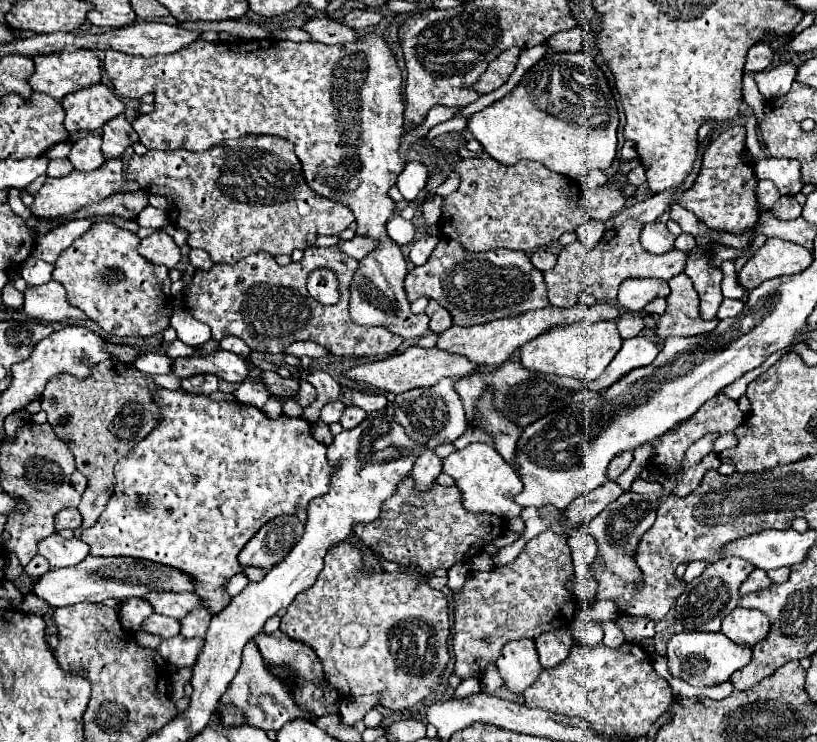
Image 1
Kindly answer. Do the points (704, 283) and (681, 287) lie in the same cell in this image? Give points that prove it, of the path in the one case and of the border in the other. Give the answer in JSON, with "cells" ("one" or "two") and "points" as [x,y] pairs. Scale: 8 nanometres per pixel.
{"cells":"two","points":[[684,273],[687,274],[689,278],[691,278],[693,286],[695,287],[697,294],[699,295],[701,316],[705,320],[716,319]]}

